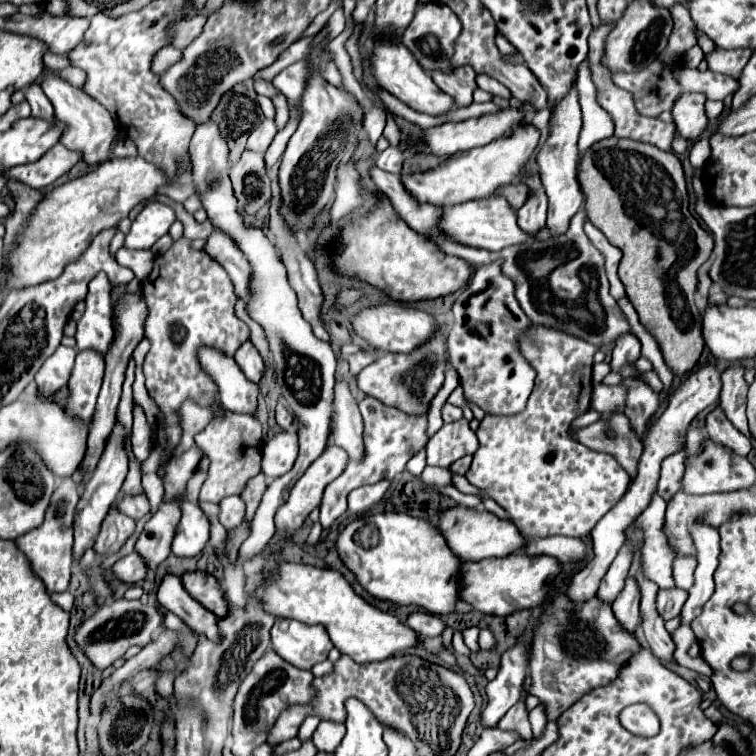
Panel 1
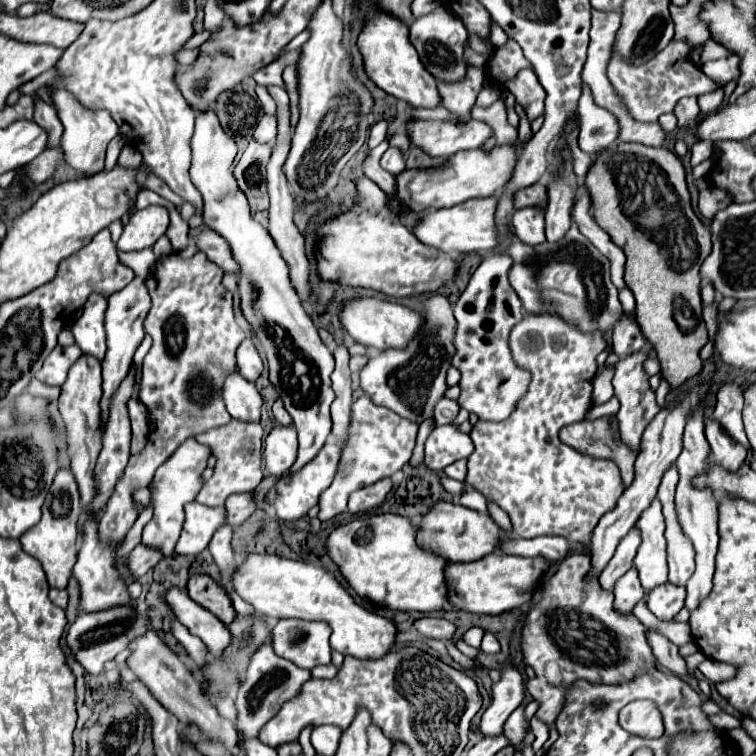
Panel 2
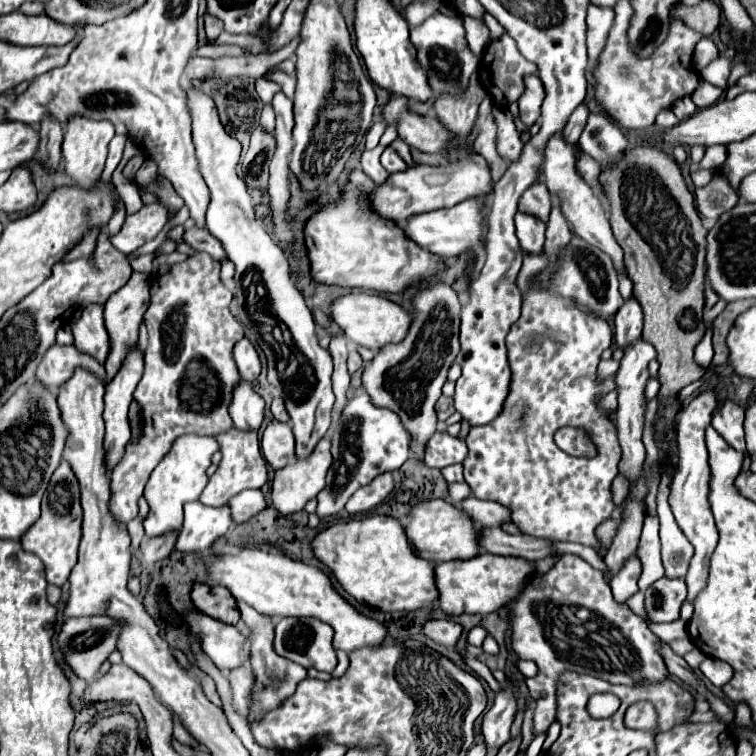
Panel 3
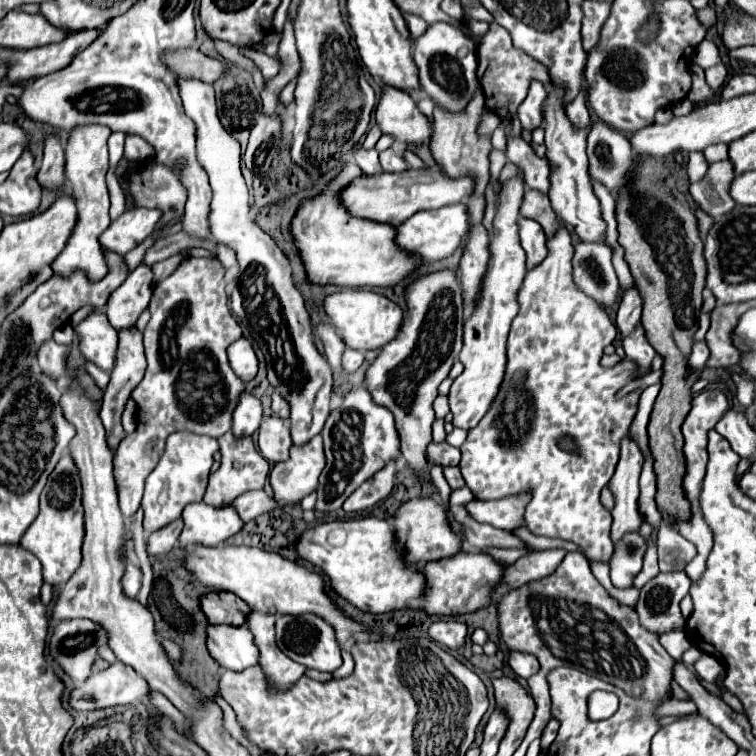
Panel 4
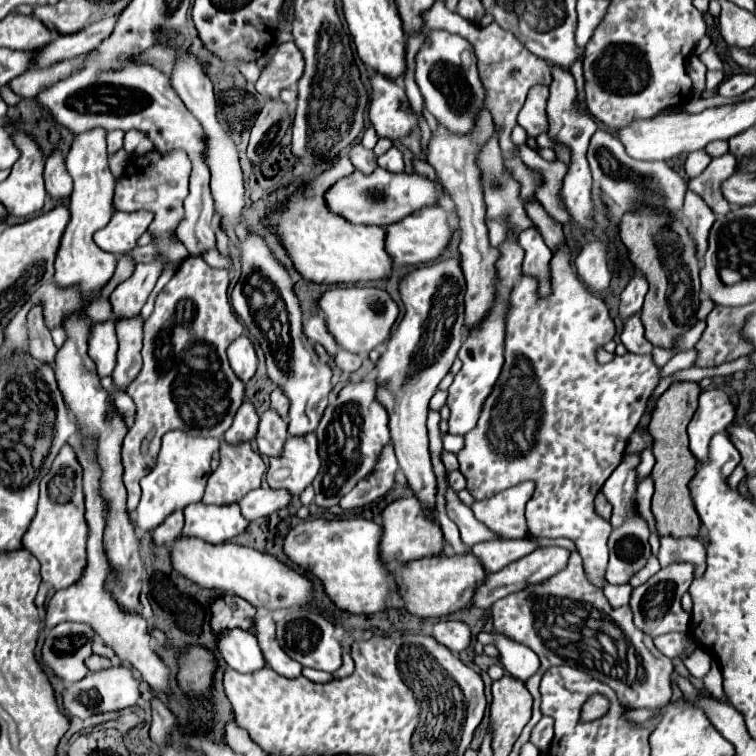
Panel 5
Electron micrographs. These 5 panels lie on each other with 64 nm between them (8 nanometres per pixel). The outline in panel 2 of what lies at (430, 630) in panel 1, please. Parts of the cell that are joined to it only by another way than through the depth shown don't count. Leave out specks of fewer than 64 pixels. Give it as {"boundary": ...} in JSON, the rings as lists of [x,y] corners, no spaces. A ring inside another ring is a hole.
{"boundary":[[[422,618],[416,622],[416,630],[426,638],[446,642],[446,640],[452,640],[456,626],[448,620],[442,620],[442,618]]]}

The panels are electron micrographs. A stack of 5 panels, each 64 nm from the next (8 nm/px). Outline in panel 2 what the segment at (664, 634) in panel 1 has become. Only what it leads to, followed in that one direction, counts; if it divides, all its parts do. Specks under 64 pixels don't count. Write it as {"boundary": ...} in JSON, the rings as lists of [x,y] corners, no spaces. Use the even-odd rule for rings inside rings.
{"boundary":[[[648,630],[648,642],[652,646],[652,652],[654,656],[658,658],[660,666],[664,666],[666,670],[670,670],[672,674],[684,678],[688,676],[688,668],[686,668],[686,662],[684,658],[678,654],[678,646],[672,644],[670,640],[666,640],[664,636],[656,634],[656,632],[650,632]]]}

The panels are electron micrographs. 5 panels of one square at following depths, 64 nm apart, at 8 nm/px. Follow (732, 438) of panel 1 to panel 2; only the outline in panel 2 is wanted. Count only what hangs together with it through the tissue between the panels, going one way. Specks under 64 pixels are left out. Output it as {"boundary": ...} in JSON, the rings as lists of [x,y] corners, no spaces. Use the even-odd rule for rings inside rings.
{"boundary":[[[710,420],[706,424],[706,440],[710,444],[714,462],[722,470],[736,472],[744,464],[744,460],[746,460],[746,448],[734,444],[734,440],[730,440],[730,436],[726,436],[726,432],[722,432],[718,428],[716,420]]]}

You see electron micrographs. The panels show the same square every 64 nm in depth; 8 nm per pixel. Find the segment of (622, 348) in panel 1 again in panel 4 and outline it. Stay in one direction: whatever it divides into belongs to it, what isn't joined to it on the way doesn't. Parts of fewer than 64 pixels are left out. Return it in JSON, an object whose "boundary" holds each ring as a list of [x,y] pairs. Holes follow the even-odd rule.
{"boundary":[[[636,286],[624,290],[620,306],[618,306],[618,318],[616,318],[616,326],[620,330],[622,336],[626,336],[626,332],[634,330],[634,326],[640,322],[642,316],[642,296],[638,292]]]}

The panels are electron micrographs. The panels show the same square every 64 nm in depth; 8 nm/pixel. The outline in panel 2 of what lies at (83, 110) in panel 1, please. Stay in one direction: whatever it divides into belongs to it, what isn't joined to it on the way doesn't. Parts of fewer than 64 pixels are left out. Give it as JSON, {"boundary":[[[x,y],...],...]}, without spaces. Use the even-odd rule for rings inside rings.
{"boundary":[[[62,90],[54,92],[54,106],[58,108],[60,122],[64,124],[60,148],[64,152],[66,166],[70,166],[76,172],[82,172],[86,176],[102,172],[106,146],[118,134],[118,126],[114,124],[112,116],[108,112],[86,112],[86,108],[82,108],[78,104],[78,100],[74,100],[74,96],[70,96],[70,92],[62,92]]]}

